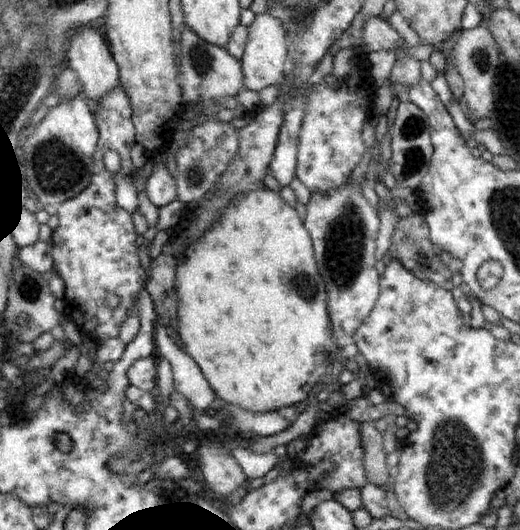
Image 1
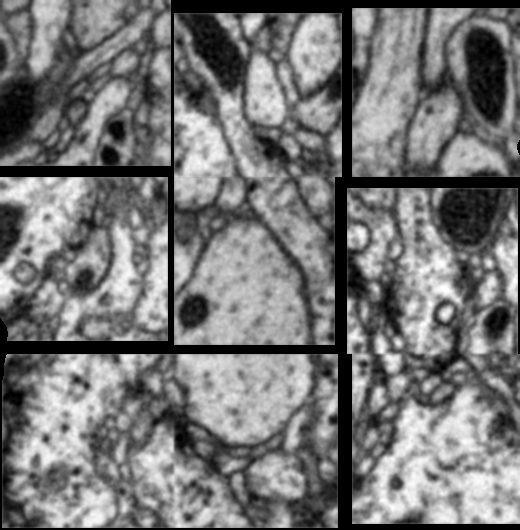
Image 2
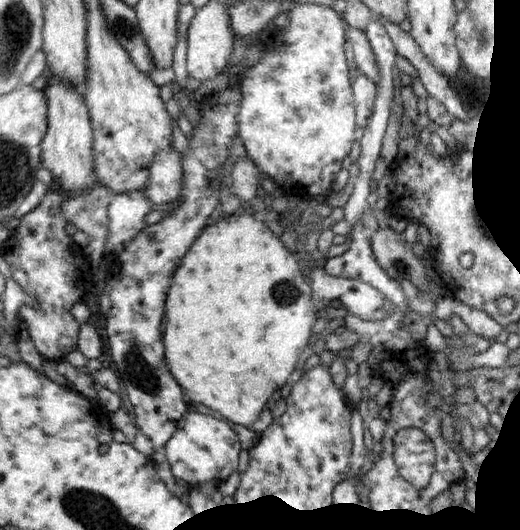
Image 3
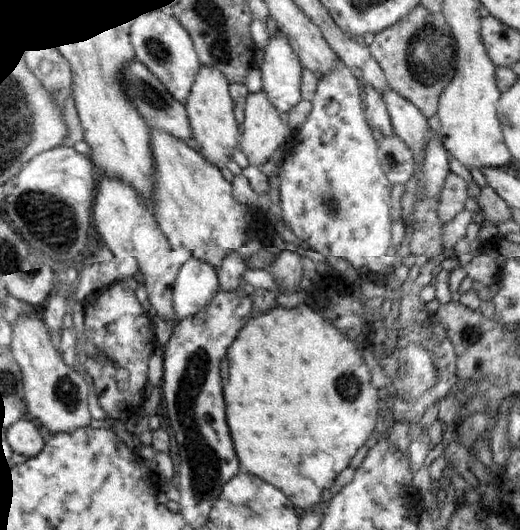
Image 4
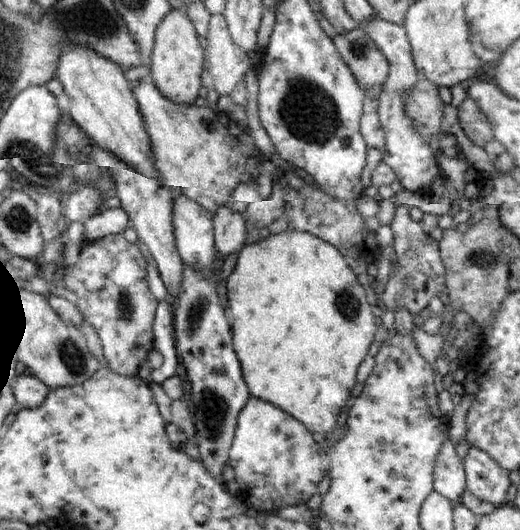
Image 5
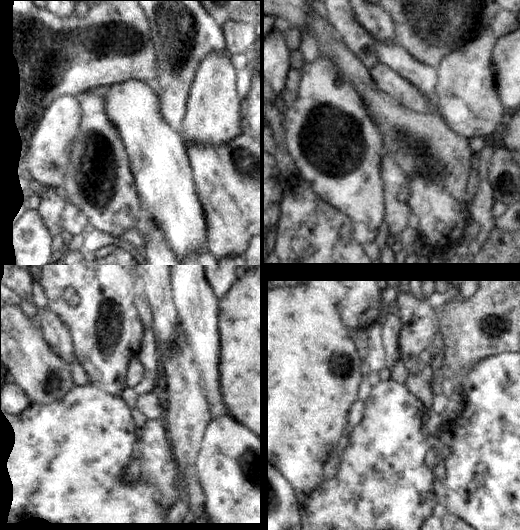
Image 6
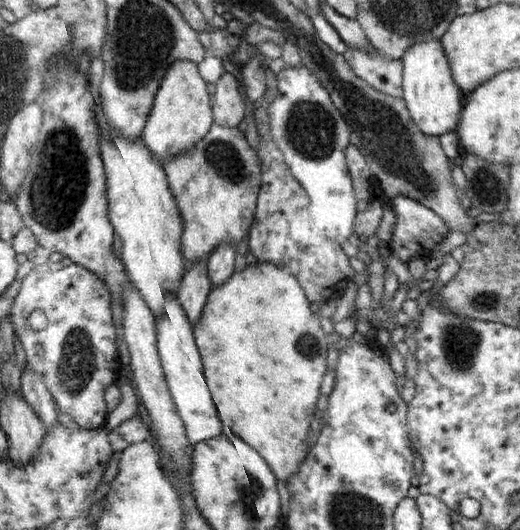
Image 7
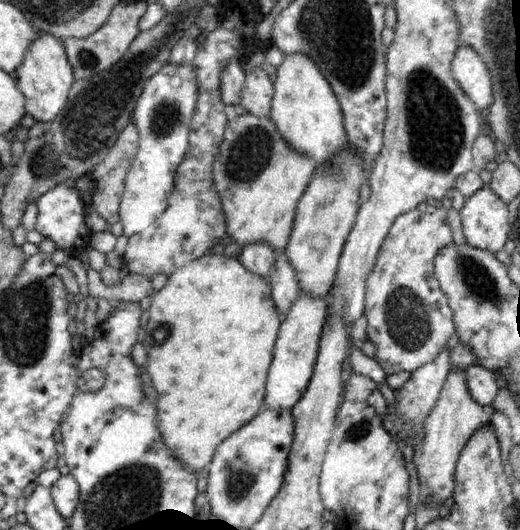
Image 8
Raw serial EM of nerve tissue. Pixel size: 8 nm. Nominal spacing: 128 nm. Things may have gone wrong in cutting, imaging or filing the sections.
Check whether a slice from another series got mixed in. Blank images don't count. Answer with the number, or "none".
none

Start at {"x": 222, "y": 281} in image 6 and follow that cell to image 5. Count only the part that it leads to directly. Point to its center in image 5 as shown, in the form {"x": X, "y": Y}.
{"x": 231, "y": 232}

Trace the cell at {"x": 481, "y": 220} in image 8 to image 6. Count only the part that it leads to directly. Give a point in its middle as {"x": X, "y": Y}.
{"x": 33, "y": 243}

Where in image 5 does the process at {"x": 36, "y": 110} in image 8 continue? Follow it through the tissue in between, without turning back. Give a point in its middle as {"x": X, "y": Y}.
{"x": 437, "y": 27}

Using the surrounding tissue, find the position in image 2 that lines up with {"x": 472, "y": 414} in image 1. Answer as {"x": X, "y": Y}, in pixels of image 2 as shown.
{"x": 42, "y": 428}

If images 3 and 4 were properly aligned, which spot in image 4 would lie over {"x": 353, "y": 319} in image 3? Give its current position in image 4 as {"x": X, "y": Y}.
{"x": 413, "y": 401}

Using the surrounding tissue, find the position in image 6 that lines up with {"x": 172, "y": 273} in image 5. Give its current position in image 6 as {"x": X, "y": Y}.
{"x": 163, "y": 287}

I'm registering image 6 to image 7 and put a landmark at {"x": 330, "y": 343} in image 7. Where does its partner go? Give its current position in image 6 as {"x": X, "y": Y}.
{"x": 364, "y": 368}

